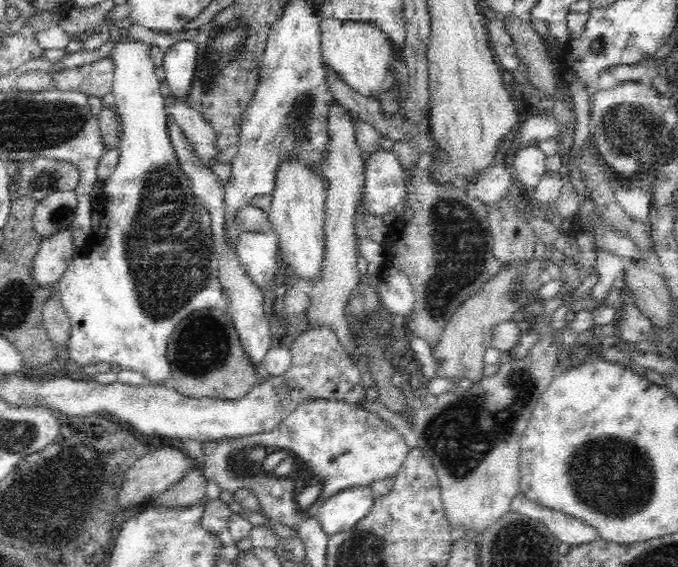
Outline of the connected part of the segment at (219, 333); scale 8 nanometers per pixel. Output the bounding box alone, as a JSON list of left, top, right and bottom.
[168,308,258,400]

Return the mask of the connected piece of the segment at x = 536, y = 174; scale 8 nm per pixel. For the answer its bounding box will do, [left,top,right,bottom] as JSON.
[508,146,548,188]

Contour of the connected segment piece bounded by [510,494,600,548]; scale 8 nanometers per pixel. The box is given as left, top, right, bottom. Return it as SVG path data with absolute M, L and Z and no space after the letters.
M524 494L514 496L510 510L522 518L534 518L536 522L542 522L562 546L576 548L576 546L600 540L596 530L592 526L588 526L584 520L578 520L568 514L540 506L536 502L528 500Z

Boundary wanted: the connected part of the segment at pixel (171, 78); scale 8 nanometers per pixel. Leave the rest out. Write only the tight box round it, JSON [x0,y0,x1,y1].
[164,40,198,102]

